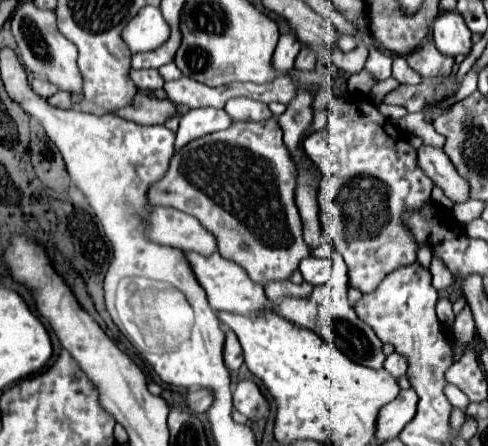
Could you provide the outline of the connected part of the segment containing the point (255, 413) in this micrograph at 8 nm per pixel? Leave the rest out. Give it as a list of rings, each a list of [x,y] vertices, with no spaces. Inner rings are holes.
[[[252,380],[238,382],[234,390],[234,408],[250,420],[262,420],[270,414],[268,400],[262,396],[260,388]]]

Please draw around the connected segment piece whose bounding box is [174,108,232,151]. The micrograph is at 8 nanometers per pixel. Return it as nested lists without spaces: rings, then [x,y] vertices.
[[[200,108],[200,110],[188,110],[180,118],[180,128],[176,132],[175,151],[180,150],[190,140],[196,140],[204,134],[226,130],[230,126],[230,116],[224,110],[216,108]]]

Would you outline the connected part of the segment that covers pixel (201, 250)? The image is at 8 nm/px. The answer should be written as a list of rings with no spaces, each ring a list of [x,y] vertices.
[[[152,206],[148,214],[148,236],[158,244],[198,252],[202,256],[210,256],[216,250],[216,236],[208,232],[200,220],[172,208]]]

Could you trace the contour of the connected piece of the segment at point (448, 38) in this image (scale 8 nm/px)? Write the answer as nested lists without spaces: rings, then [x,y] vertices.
[[[442,10],[432,24],[432,38],[436,48],[446,56],[468,54],[472,44],[472,32],[466,28],[464,18],[458,10]]]

